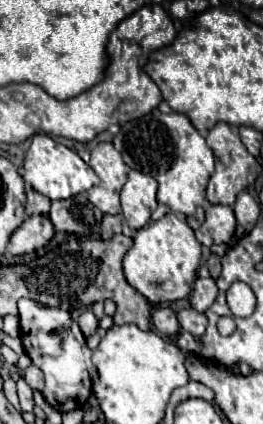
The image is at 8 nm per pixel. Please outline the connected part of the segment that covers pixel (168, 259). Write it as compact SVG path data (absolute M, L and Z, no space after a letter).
M167 214L157 222L137 230L133 248L125 254L123 270L127 282L141 292L149 302L163 304L187 298L193 290L197 270L201 266L201 244L197 242L189 224L175 214Z

